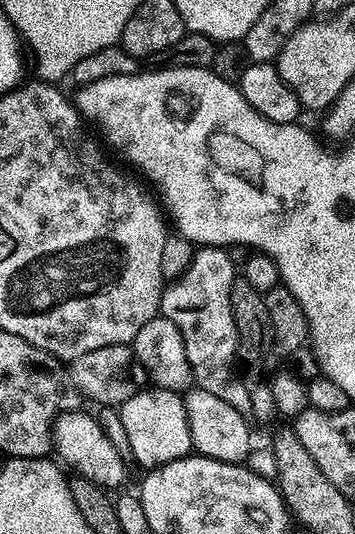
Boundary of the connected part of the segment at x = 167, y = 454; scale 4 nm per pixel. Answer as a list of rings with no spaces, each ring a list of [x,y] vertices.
[[[155,386],[141,388],[134,398],[119,405],[123,429],[129,438],[131,459],[141,464],[141,469],[161,468],[166,462],[180,460],[193,451],[190,438],[190,422],[186,418],[186,406],[181,393]]]

